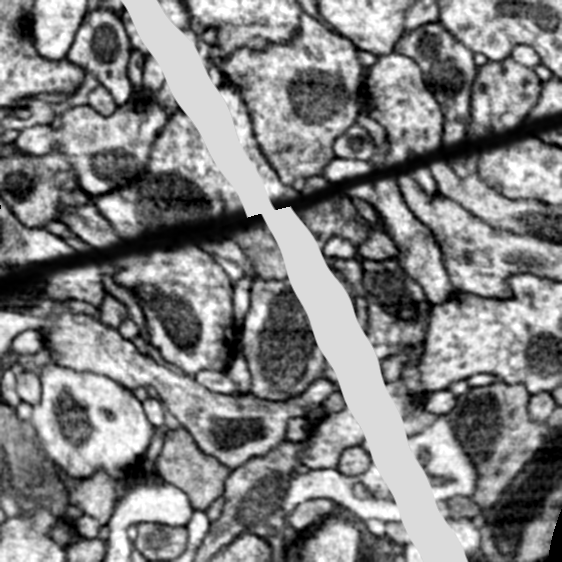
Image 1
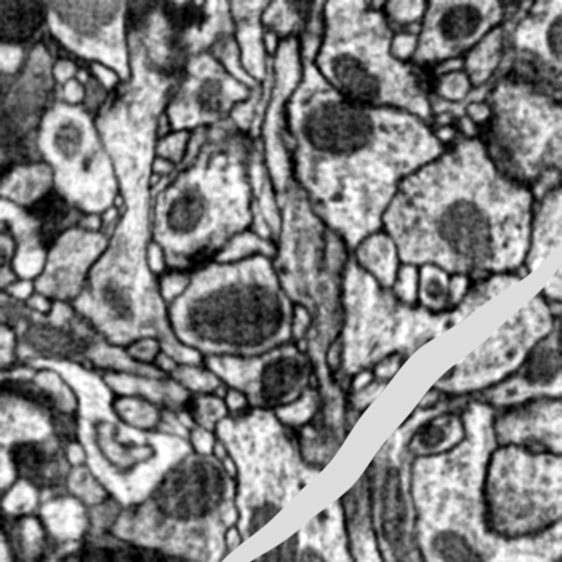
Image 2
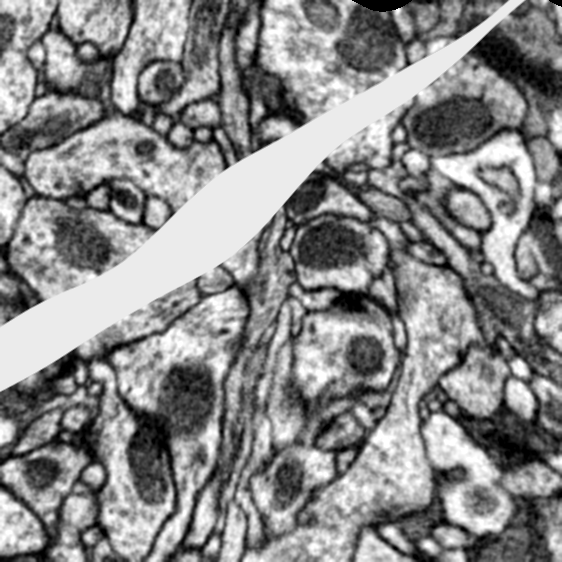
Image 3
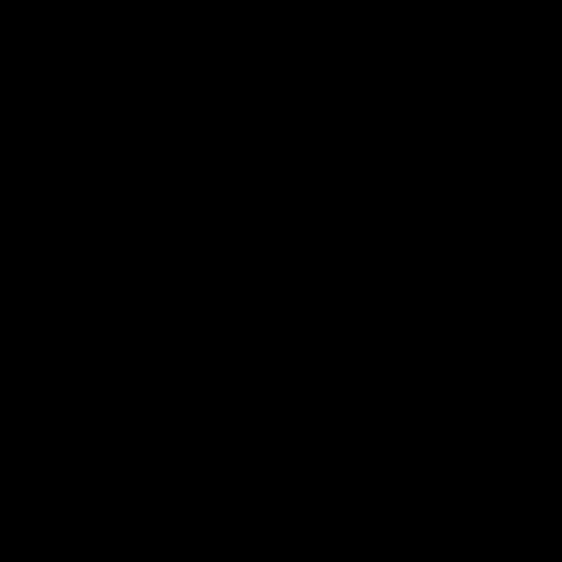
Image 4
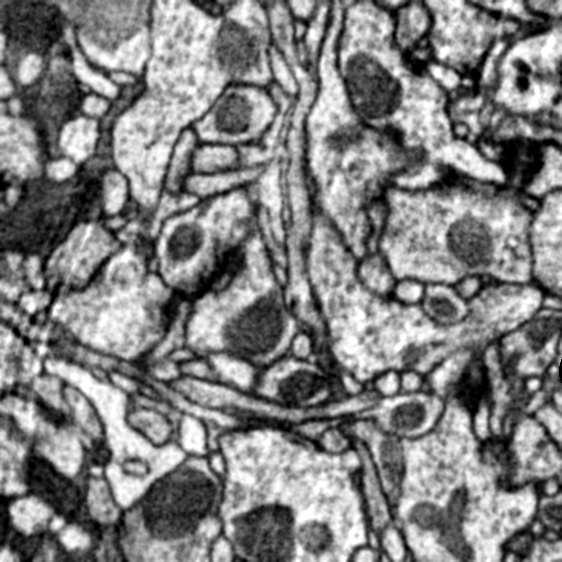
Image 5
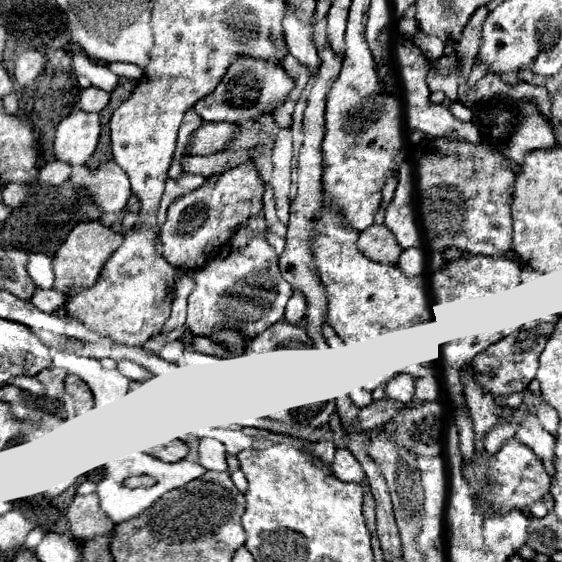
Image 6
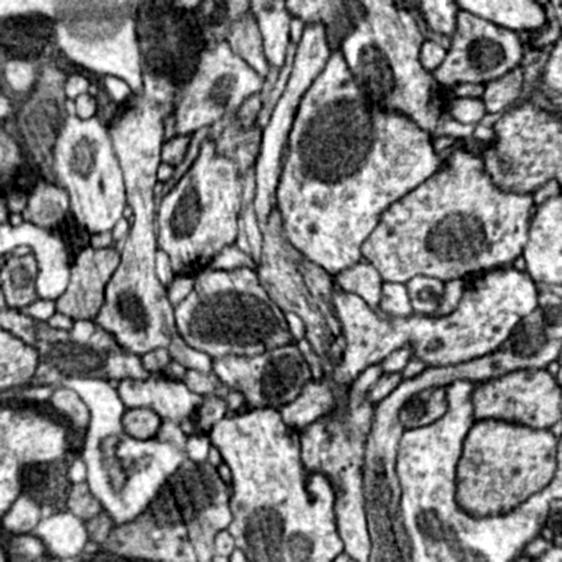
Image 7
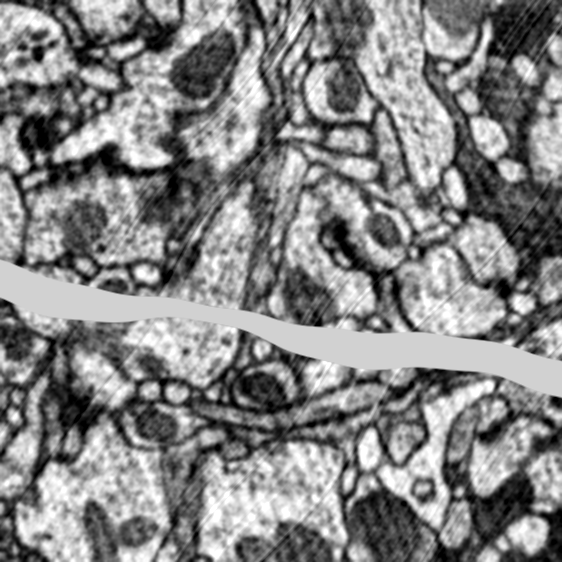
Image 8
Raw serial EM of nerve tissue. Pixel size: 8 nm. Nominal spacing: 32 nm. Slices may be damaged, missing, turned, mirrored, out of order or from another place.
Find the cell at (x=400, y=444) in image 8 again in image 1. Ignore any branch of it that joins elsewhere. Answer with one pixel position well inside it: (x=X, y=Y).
(x=354, y=460)

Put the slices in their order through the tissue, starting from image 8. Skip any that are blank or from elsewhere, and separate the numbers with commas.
8, 5, 6, 3, 2, 7, 1

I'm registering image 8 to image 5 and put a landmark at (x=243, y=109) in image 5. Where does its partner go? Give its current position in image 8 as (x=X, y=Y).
(x=335, y=80)

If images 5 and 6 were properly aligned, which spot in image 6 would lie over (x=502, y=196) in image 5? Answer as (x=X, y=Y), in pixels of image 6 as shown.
(x=478, y=157)

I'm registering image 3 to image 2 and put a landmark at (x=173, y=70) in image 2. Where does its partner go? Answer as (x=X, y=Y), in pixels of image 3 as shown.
(x=312, y=524)

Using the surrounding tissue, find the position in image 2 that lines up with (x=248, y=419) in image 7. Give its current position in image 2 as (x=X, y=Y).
(x=248, y=420)

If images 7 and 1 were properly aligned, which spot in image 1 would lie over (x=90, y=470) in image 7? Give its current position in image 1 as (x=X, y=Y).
(x=380, y=513)

